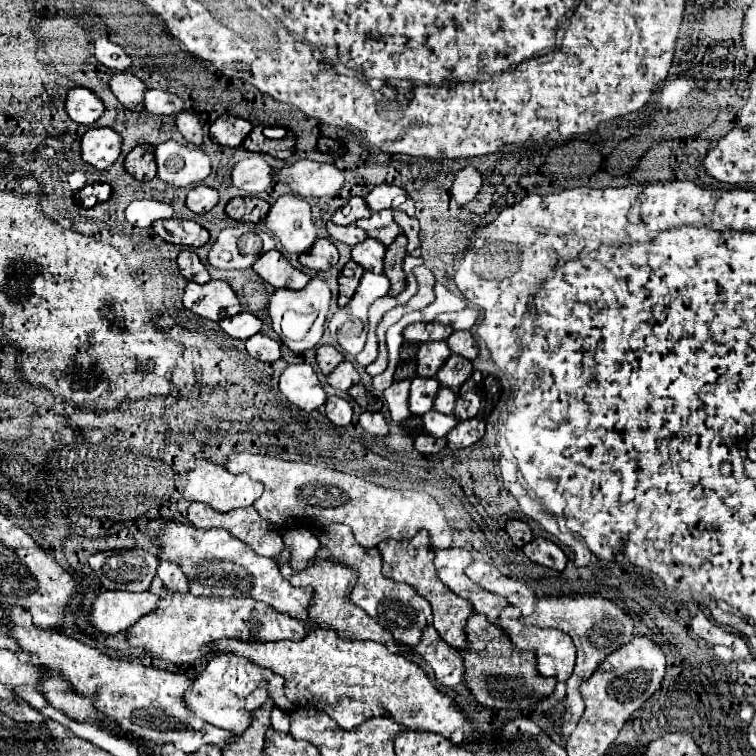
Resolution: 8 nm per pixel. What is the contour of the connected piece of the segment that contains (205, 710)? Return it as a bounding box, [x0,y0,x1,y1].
[184,655,294,733]

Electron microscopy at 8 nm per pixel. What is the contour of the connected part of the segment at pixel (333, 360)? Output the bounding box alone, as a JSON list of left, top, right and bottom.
[316,347,344,375]

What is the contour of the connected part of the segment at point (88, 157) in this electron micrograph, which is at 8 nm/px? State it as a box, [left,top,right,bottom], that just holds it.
[80,127,122,169]

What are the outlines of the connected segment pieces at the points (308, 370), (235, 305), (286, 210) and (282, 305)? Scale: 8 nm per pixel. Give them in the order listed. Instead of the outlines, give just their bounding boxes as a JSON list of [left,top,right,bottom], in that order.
[[280,363,326,411],[182,281,240,321],[264,195,316,255],[270,279,330,353]]

